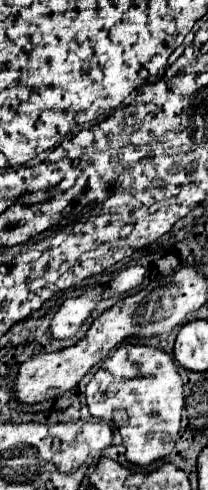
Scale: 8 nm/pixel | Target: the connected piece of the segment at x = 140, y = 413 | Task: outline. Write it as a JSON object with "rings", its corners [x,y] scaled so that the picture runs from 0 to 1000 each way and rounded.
{"rings":[[[678,702],[572,706],[418,784],[409,812],[418,833],[457,853],[534,857],[553,865],[630,947],[716,951],[832,918],[889,808],[841,739],[784,714]]]}

